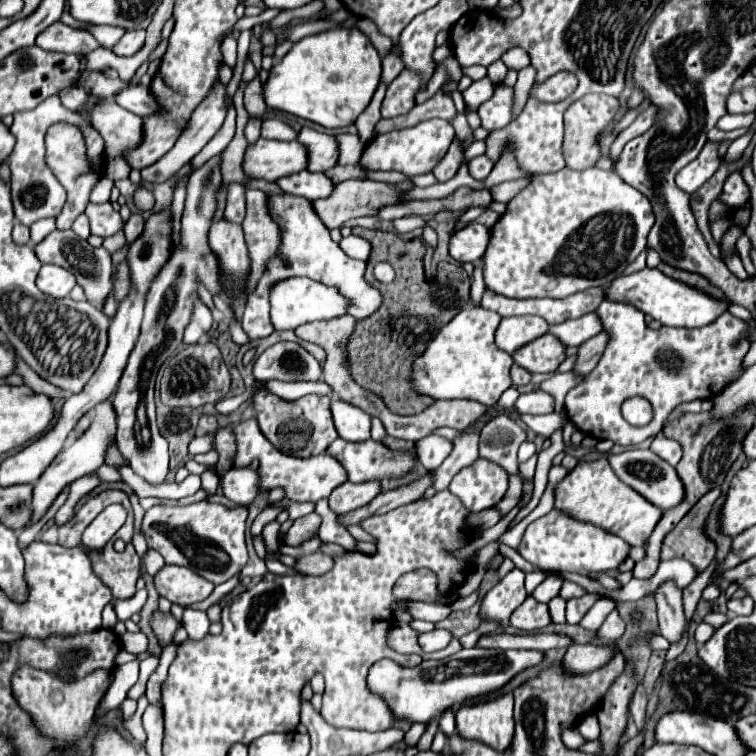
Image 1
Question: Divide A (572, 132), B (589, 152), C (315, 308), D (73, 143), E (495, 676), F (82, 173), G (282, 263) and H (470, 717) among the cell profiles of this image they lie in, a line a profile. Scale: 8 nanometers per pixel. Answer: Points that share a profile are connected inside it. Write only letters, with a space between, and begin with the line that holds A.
A B
C
D F
E
G
H

